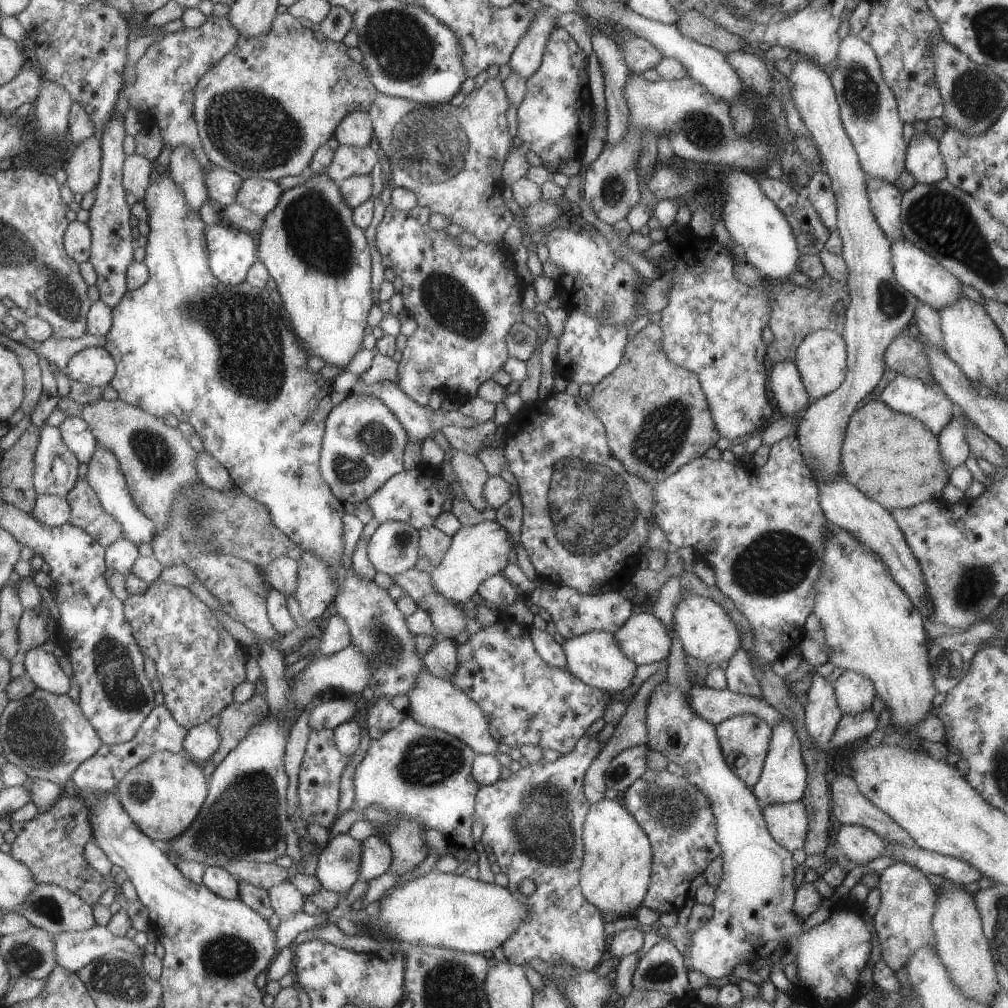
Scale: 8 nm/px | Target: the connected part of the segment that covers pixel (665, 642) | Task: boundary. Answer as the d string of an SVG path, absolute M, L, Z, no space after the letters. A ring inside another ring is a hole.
M650 608L637 609L614 635L622 652L637 665L668 659L672 637Z

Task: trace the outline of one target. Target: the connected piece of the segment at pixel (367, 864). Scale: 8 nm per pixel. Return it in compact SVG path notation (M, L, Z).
M370 835L363 840L360 879L370 881L378 878L391 867L393 852L391 846L378 835Z

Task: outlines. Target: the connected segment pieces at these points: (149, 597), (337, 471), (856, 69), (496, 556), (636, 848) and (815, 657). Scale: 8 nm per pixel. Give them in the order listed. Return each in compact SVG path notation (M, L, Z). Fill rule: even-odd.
M158 578L142 594L129 595L123 600L125 617L144 656L152 658L157 668L158 682L164 695L164 705L178 724L188 730L206 723L234 703L234 688L246 680L249 654L234 636L218 621L216 613L191 593L188 587L171 585Z
M352 393L339 405L332 408L327 416L319 469L340 502L361 504L382 488L389 478L403 470L404 448L409 441L406 429L396 415L374 395Z
M848 35L840 43L838 66L831 74L831 85L835 88L839 102L839 111L844 130L856 149L860 166L867 176L871 176L890 184L905 172L907 140L903 137L903 120L897 109L897 100L884 80L874 49L859 36Z
M482 521L471 527L462 527L452 537L451 547L442 562L430 571L436 592L448 600L463 604L475 594L481 582L495 574L502 574L508 566L508 554L514 548L514 541L504 526L495 521Z
M615 799L589 806L583 824L582 894L600 912L633 917L648 892L653 871L653 848L636 819Z
M812 612L807 616L803 629L804 634L798 646L803 659L812 666L829 662L831 652L825 639L824 628L820 626L816 613Z

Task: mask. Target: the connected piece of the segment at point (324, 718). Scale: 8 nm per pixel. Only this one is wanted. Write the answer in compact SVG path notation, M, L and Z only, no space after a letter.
M348 697L334 698L315 706L310 714L309 726L314 730L335 729L339 724L351 721L356 714L356 704Z

